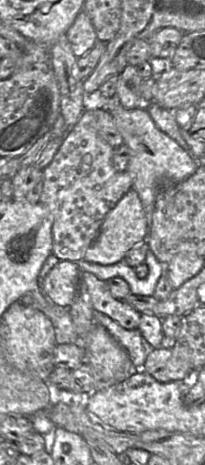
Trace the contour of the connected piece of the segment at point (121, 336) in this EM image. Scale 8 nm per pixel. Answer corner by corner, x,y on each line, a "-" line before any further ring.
93,310
94,322
104,326
113,338
127,351
130,360
137,369
142,369
148,353
153,347
143,338
137,329
126,329
109,316

